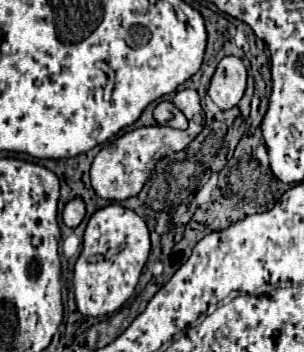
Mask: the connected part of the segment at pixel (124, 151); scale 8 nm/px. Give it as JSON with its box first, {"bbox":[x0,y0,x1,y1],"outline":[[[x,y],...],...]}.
{"bbox":[91,89,205,201],"outline":[[[181,89],[175,93],[173,103],[177,109],[181,109],[181,113],[189,119],[189,127],[185,131],[175,131],[171,127],[163,127],[163,125],[153,125],[153,127],[141,127],[141,129],[133,129],[121,137],[117,137],[113,143],[105,145],[93,165],[91,165],[91,185],[95,189],[95,193],[103,199],[115,199],[115,201],[123,201],[127,197],[133,197],[141,191],[141,187],[145,185],[149,173],[153,171],[155,163],[165,157],[165,155],[173,155],[181,149],[185,149],[195,137],[197,133],[201,133],[203,125],[205,125],[205,115],[201,109],[201,99],[199,93],[195,89]]]}

